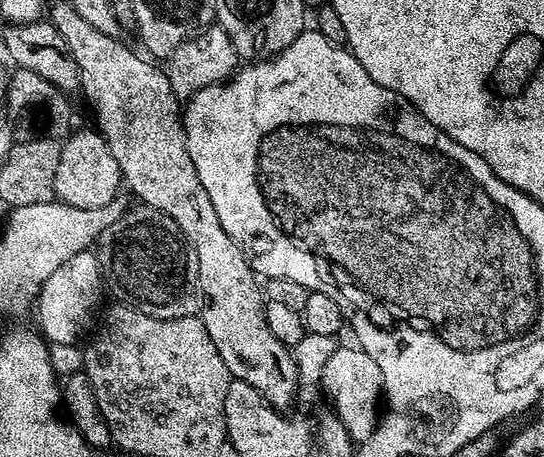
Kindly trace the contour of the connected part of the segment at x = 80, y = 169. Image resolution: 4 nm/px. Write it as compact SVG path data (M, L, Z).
M97 129L78 130L70 139L62 142L62 155L60 164L56 164L56 184L54 185L54 196L57 201L68 204L72 208L84 208L87 212L98 212L106 206L118 194L118 189L123 189L124 179L120 172L120 164L116 164L116 156L108 148Z

